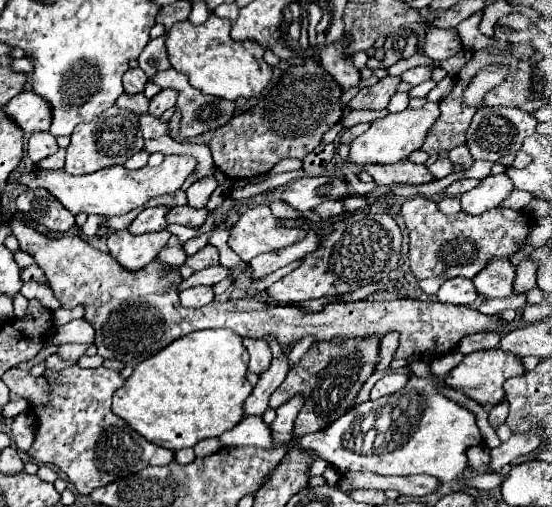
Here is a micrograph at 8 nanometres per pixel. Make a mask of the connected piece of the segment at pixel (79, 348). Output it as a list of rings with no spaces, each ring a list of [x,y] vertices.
[[[69,343],[69,345],[61,345],[59,351],[57,351],[57,355],[59,355],[61,359],[67,359],[67,361],[77,361],[77,359],[85,353],[85,349],[87,349],[87,345]]]

